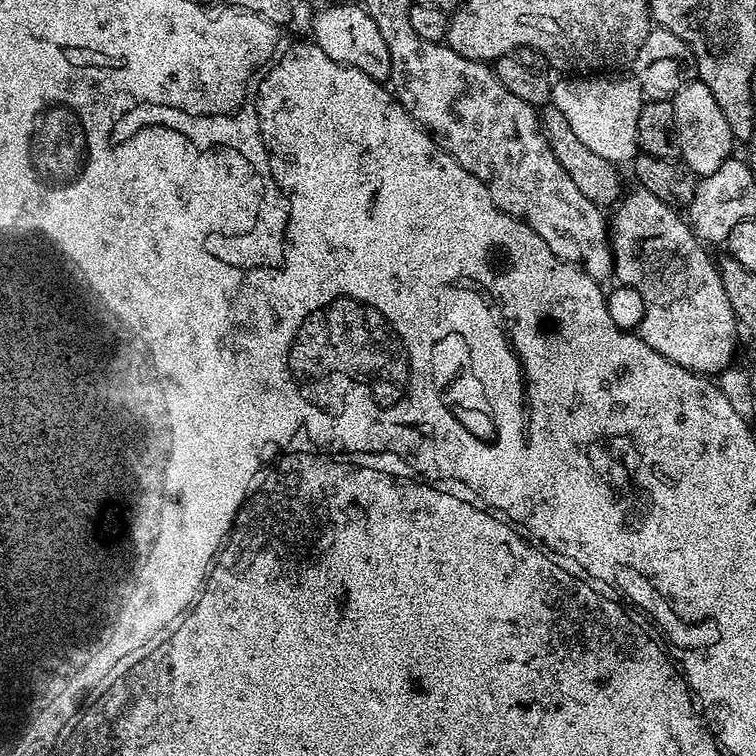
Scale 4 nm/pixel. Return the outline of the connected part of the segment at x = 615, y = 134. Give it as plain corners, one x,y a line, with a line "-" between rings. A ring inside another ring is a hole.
576,74
571,78
560,78
564,80
555,81
552,84
551,107
562,110
566,114
566,122
570,122
570,130
582,142
582,146
594,150
594,154
599,154
601,158
606,158
612,164
617,166
625,162
631,162
638,155
638,114
642,106
646,103
644,91
636,81
635,75
612,76
616,74

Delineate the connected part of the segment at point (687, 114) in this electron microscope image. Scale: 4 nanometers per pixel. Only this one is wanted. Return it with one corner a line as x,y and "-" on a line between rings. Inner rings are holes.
693,78
676,91
671,102
680,143
679,159
697,178
714,174
714,170
718,170
733,155
734,137
714,94
710,94
710,86
706,86
699,78

